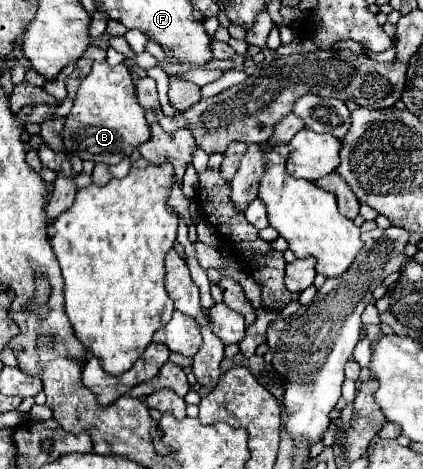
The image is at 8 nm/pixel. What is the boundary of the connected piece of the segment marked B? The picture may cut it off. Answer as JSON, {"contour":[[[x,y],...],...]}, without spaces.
{"contour":[[[106,61],[92,65],[90,75],[84,77],[78,87],[74,107],[62,129],[62,139],[68,153],[106,165],[120,163],[124,157],[130,157],[138,145],[150,139],[146,111],[138,105],[134,81],[124,63],[114,67]]]}

